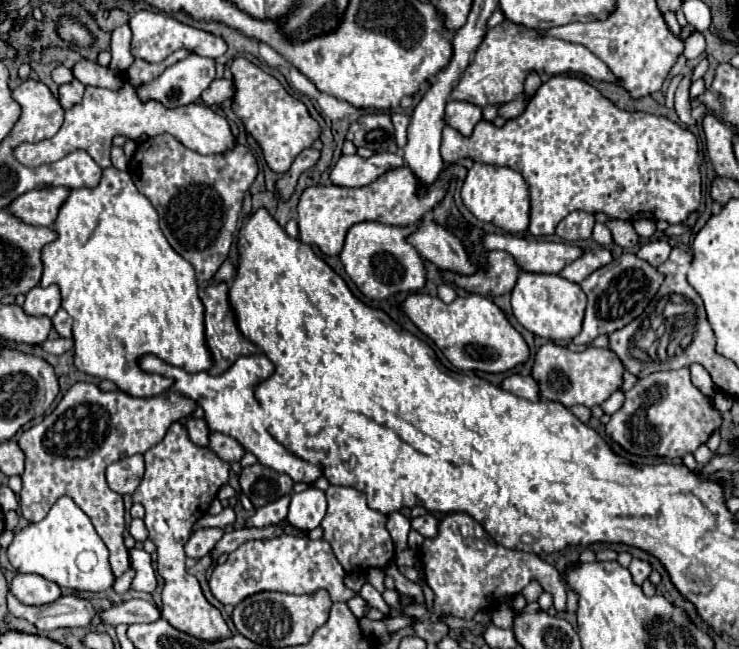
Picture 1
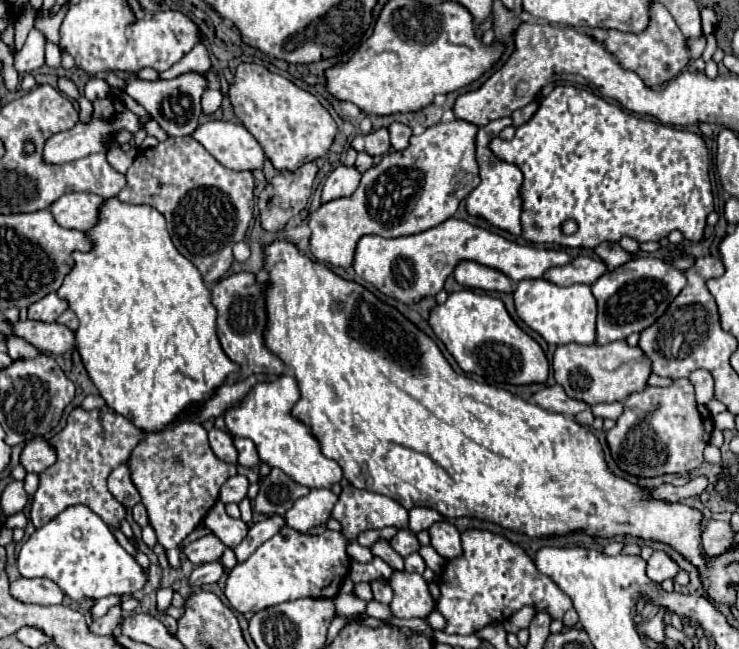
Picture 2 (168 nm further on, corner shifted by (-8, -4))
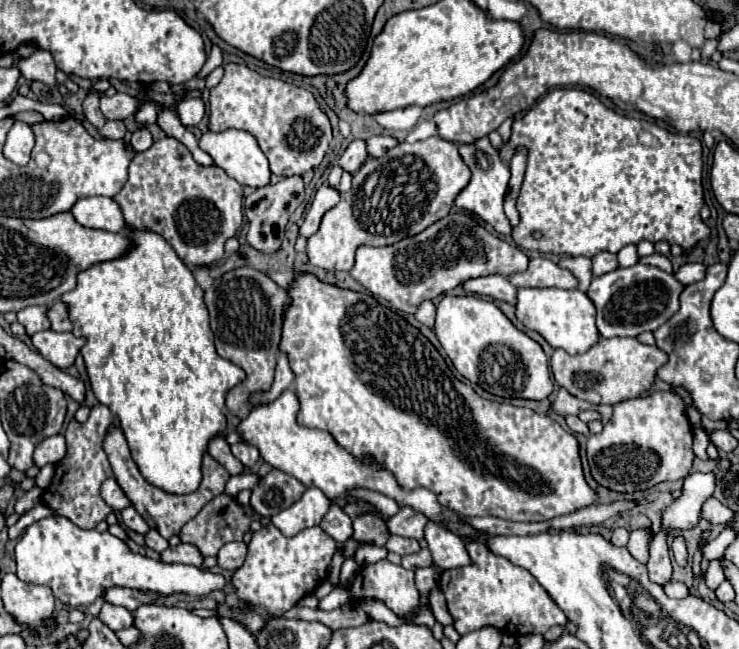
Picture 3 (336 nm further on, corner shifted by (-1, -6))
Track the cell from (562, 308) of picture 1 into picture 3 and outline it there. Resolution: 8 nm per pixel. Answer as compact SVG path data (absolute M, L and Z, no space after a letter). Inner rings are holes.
M518 289L516 317L532 331L538 331L554 349L564 349L570 355L586 353L598 339L596 307L580 289Z

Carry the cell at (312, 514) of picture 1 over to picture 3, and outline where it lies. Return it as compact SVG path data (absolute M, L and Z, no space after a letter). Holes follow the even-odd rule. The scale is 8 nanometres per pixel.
M312 487L294 505L290 505L288 509L274 515L272 523L286 537L294 537L296 533L300 533L306 527L320 525L322 517L328 513L328 507L330 507L328 497L320 489Z

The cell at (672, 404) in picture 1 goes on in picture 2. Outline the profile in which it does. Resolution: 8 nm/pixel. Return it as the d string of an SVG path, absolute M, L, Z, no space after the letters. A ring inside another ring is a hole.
M675 379L669 387L645 387L625 399L625 411L617 425L607 431L607 443L617 465L637 477L655 477L665 473L689 473L703 463L703 449L711 439L701 417L701 405L695 401L695 389L689 379Z

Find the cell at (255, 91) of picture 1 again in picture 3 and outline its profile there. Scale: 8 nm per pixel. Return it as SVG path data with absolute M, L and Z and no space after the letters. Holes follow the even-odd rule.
M238 63L224 65L224 77L210 89L208 129L214 133L226 129L252 133L268 157L272 173L278 177L304 175L306 171L312 171L322 163L332 141L330 121L310 91L280 79L262 77Z

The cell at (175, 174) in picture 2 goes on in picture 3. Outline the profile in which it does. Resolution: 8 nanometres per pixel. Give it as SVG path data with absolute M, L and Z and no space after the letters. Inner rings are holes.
M172 137L160 139L148 151L136 153L136 157L130 163L128 183L114 199L120 203L126 225L132 231L144 229L158 233L190 269L194 269L194 265L210 265L212 261L222 259L226 239L234 237L238 227L242 225L242 185L236 179L228 177L220 167L198 165L192 153L178 139Z

